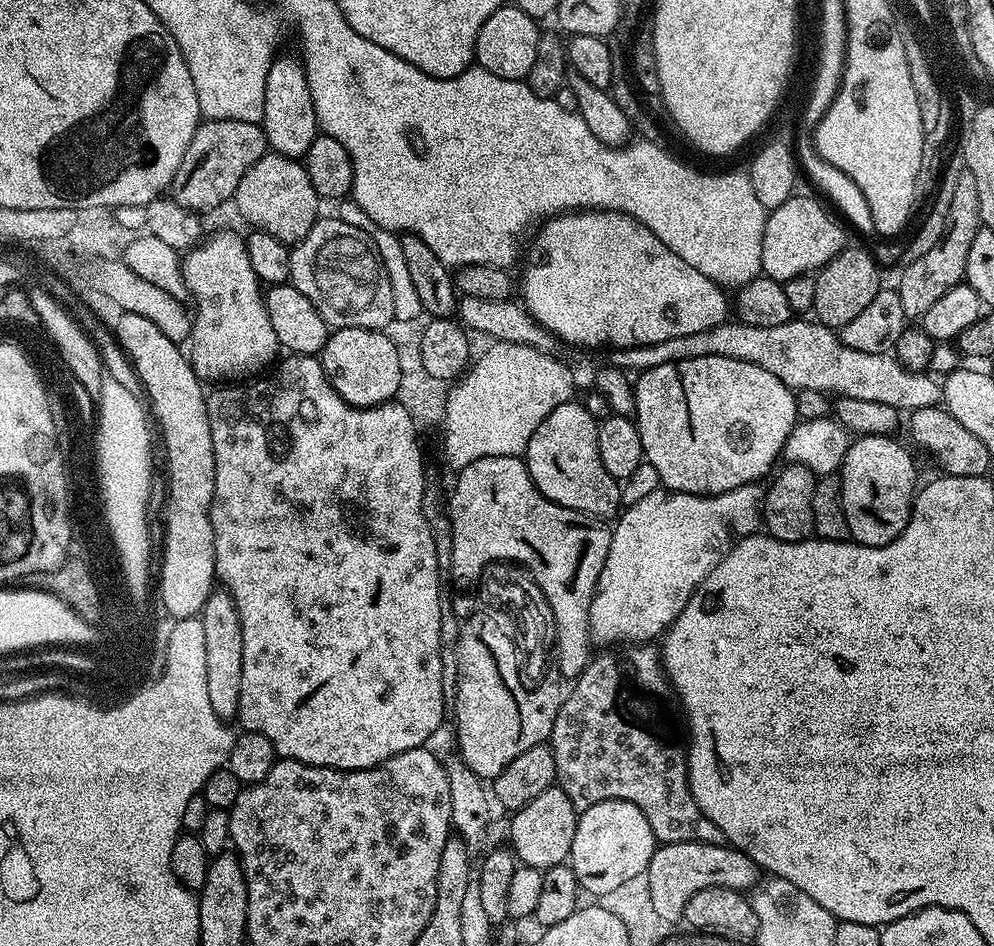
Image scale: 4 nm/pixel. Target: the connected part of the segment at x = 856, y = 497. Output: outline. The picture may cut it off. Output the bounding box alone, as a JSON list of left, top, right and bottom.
[838,436,917,548]

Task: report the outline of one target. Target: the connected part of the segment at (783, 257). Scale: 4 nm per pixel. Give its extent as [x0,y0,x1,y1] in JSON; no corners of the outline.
[760,194,846,282]

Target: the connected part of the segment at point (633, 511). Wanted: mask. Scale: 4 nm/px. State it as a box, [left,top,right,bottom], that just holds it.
[590,483,762,646]

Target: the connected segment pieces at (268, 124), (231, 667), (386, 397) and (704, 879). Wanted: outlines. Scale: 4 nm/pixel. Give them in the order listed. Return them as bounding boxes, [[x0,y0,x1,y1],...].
[[262,55,318,160],[202,590,242,722],[318,328,400,408],[646,842,762,922]]

